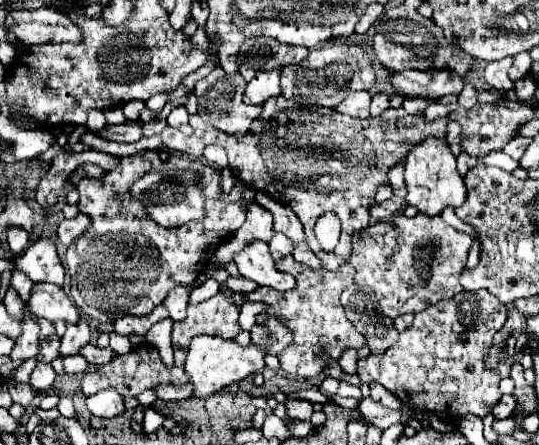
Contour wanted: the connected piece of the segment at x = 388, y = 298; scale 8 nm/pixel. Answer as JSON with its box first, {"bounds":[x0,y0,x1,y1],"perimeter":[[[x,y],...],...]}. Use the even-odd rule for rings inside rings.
{"bounds":[350,214,472,318],"perimeter":[[[392,214],[386,220],[378,220],[366,230],[352,234],[352,256],[350,264],[356,268],[354,282],[360,286],[370,286],[376,294],[382,314],[396,318],[402,314],[416,314],[438,300],[452,298],[462,290],[460,274],[466,268],[466,258],[472,248],[472,236],[460,232],[442,222],[442,218],[428,218],[426,214],[416,214],[408,218],[406,214]],[[428,242],[440,242],[432,262],[428,264],[428,278],[420,280],[420,270],[414,266],[414,250],[424,250]]]}

